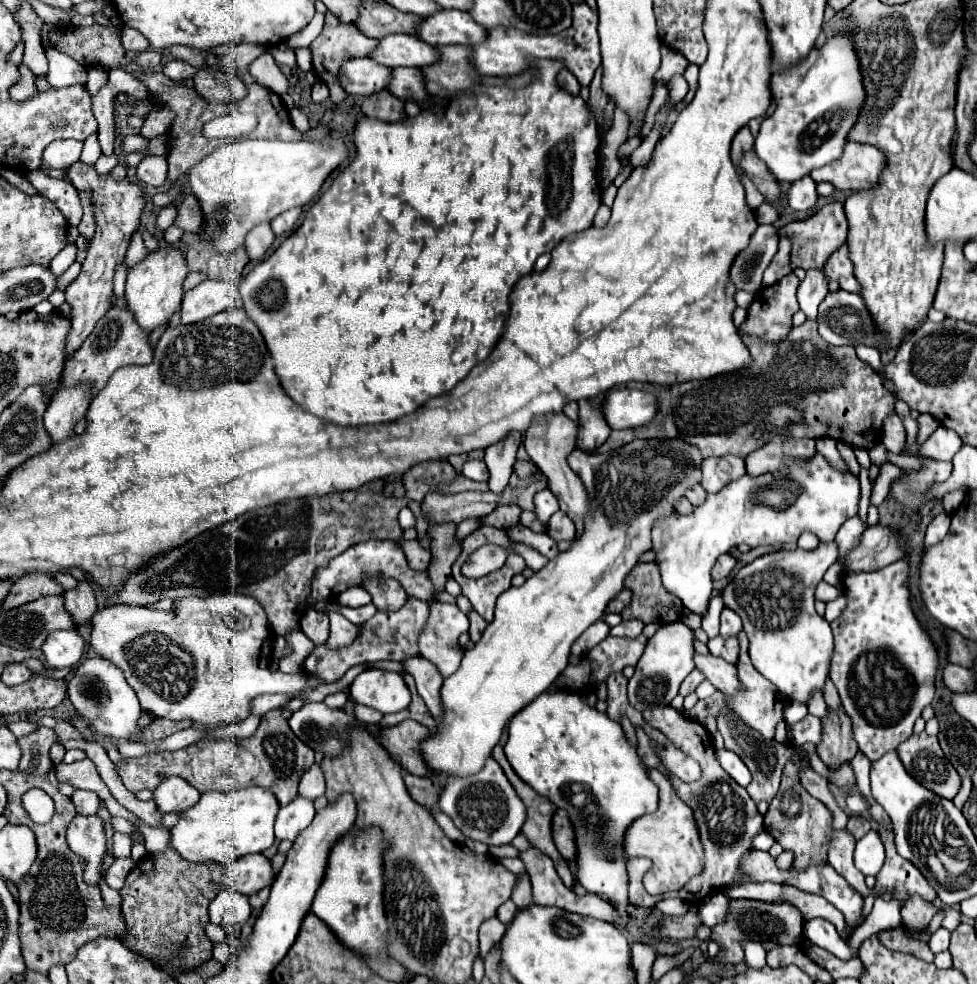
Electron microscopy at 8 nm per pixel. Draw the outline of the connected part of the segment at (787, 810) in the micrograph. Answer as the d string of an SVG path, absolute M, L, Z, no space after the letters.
M797 748L797 754L791 756L791 760L783 770L781 788L765 814L765 830L783 846L783 850L791 850L795 854L795 862L793 862L795 868L807 868L809 864L815 862L825 864L827 862L825 842L829 840L829 832L833 830L829 810L817 798L809 796L809 792L801 786L799 776L805 760L809 760L807 752L803 748Z

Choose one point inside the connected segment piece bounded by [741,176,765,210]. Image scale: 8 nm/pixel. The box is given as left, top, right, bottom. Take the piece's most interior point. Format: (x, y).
(754, 198)

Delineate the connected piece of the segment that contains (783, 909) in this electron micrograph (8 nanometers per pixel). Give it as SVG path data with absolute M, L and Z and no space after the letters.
M731 900L725 922L711 928L711 940L719 944L719 954L711 964L739 964L743 962L743 942L759 942L763 946L793 946L803 936L803 914L789 902L761 902L761 900Z

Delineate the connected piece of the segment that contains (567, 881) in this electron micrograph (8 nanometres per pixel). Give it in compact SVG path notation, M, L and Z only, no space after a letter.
M503 736L497 744L497 748L493 748L493 758L501 764L505 776L509 778L509 782L513 784L513 788L517 790L517 794L521 796L521 800L525 800L527 806L527 820L523 826L523 834L527 836L527 840L531 842L531 846L535 846L537 850L541 850L543 854L547 854L557 868L557 874L561 876L563 884L567 888L573 888L575 884L575 876L569 870L569 864L563 860L563 856L559 854L559 850L553 844L553 814L555 814L555 806L545 798L539 796L537 792L533 792L533 788L529 788L529 784L525 784L511 768L511 764L507 762L505 754L503 754L503 746L507 742L507 736Z

